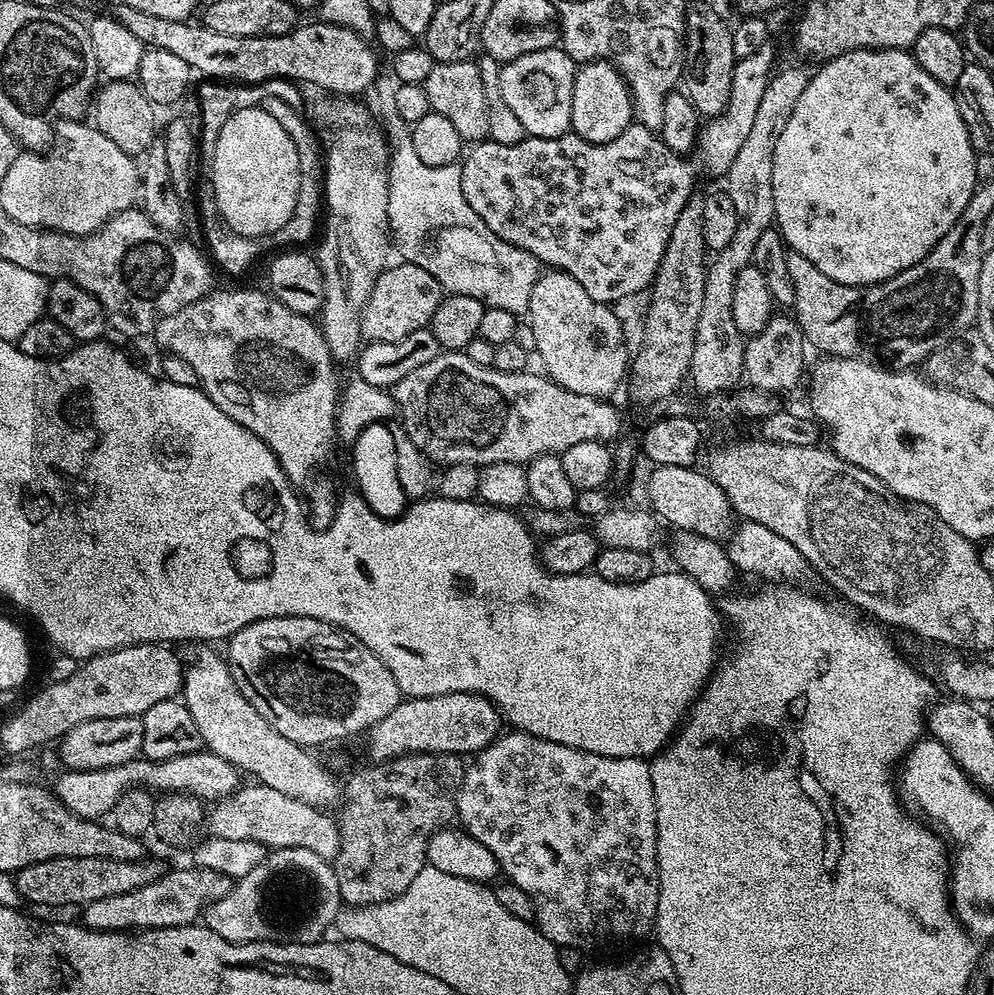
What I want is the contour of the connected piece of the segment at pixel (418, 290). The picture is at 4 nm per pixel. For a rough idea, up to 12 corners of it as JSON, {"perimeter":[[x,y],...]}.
{"perimeter":[[385,267],[360,315],[368,342],[429,327],[442,299],[434,274]]}

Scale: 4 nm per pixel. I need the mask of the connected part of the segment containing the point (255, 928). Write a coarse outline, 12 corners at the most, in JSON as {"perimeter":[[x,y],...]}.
{"perimeter":[[278,848],[202,913],[230,942],[314,944],[335,867]]}

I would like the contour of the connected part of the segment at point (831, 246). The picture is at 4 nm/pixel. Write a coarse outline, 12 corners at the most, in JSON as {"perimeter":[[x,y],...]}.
{"perimeter":[[902,48],[809,75],[774,224],[860,290],[978,187],[955,95]]}

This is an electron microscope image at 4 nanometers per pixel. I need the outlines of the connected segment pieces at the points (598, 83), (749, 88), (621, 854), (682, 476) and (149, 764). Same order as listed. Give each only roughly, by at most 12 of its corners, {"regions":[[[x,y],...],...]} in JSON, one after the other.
{"regions":[[[607,60],[574,78],[571,131],[605,144],[633,123],[632,95]],[[775,47],[737,60],[728,107],[699,129],[698,153],[723,177],[754,127]],[[505,731],[456,816],[562,947],[653,931],[652,770]],[[653,467],[647,503],[665,525],[723,541],[732,504],[707,471]],[[207,750],[170,760],[137,758],[54,785],[71,812],[107,817],[137,786],[215,802],[242,784]]]}

